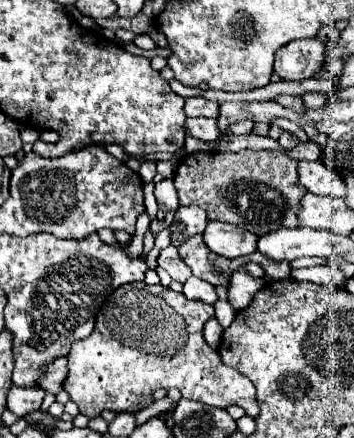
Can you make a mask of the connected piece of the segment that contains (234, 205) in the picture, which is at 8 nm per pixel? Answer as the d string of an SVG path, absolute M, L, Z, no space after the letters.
M283 151L191 153L181 157L173 183L179 205L197 205L207 211L209 219L241 225L259 237L275 231L275 227L297 227L301 197L307 193L299 183L297 161L289 159Z

